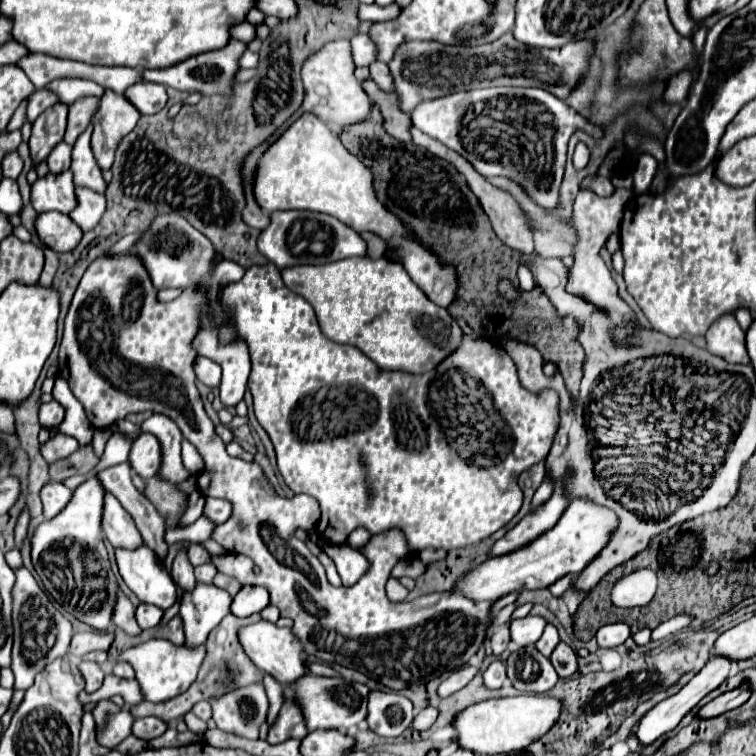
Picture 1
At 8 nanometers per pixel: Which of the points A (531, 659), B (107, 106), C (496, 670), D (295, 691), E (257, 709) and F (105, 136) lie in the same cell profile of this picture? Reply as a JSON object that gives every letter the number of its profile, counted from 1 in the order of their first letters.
{"A":1,"B":2,"C":3,"D":4,"E":5,"F":2}

